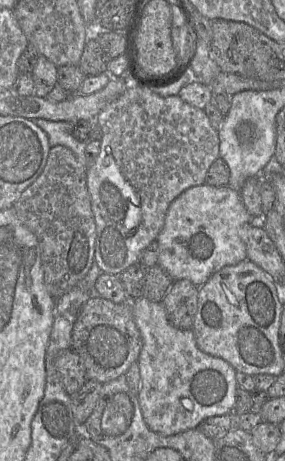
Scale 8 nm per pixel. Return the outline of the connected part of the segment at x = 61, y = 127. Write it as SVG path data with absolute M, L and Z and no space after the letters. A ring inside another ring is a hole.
M35 118L32 120L46 132L51 147L62 145L69 148L77 160L86 168L87 175L88 162L85 155L87 142L81 141L73 136L73 123L67 121L52 121L43 118Z

